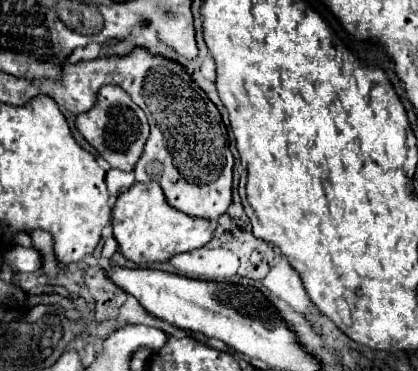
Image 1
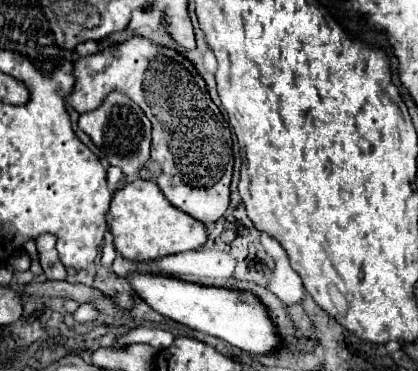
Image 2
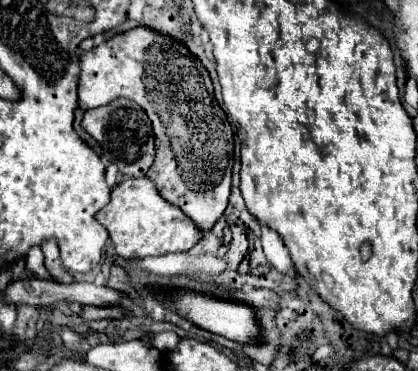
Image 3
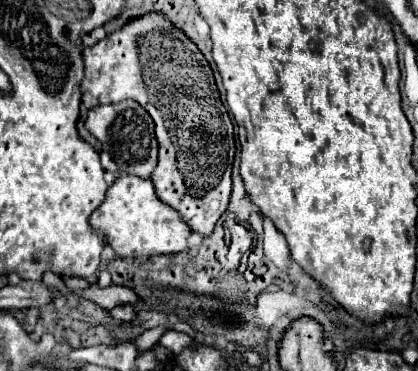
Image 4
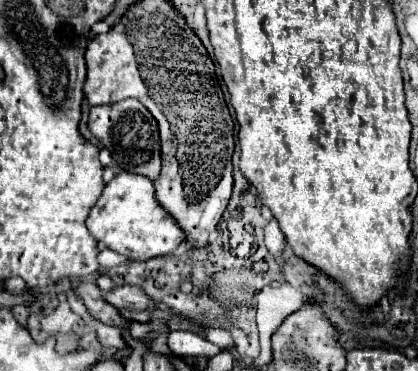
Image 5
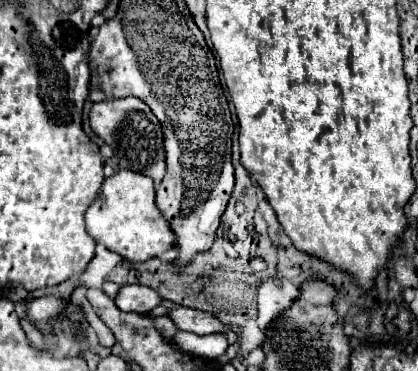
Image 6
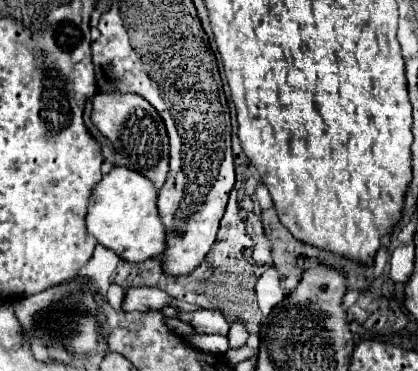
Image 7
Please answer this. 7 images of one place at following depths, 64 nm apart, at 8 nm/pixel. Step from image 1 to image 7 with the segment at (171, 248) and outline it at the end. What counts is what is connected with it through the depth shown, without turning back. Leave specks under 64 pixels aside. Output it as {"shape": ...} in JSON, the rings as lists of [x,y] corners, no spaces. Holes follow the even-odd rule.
{"shape":[[[116,166],[98,182],[90,196],[86,214],[88,232],[102,246],[114,250],[128,262],[144,262],[152,256],[160,256],[166,250],[166,228],[158,218],[156,198],[158,190],[146,176],[140,176],[124,166]]]}

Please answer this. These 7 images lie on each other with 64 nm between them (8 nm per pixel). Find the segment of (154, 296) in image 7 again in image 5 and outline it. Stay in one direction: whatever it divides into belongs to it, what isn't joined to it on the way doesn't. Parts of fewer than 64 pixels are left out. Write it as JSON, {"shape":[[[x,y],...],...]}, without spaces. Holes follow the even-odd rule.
{"shape":[[[114,286],[110,292],[104,292],[102,296],[114,308],[146,310],[152,304],[152,300],[142,292],[142,288],[136,288],[136,286]]]}

